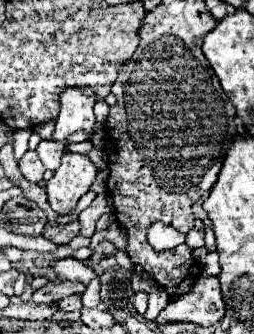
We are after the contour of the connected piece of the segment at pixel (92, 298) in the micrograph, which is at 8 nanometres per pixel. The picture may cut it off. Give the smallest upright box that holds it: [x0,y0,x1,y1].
[81,277,101,308]

